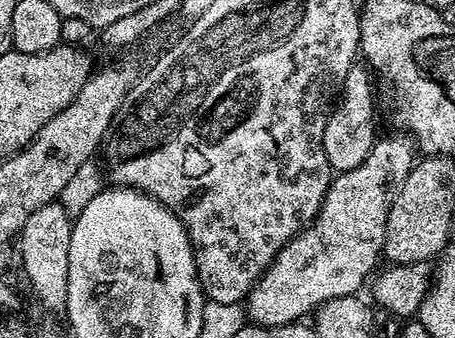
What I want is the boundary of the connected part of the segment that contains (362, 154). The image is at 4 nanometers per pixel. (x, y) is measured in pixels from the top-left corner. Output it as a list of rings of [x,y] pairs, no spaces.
[[[353,65],[344,86],[339,88],[338,98],[324,130],[324,148],[333,172],[349,171],[366,161],[378,138],[376,115],[378,116],[378,100],[374,94],[373,76],[367,66]]]

